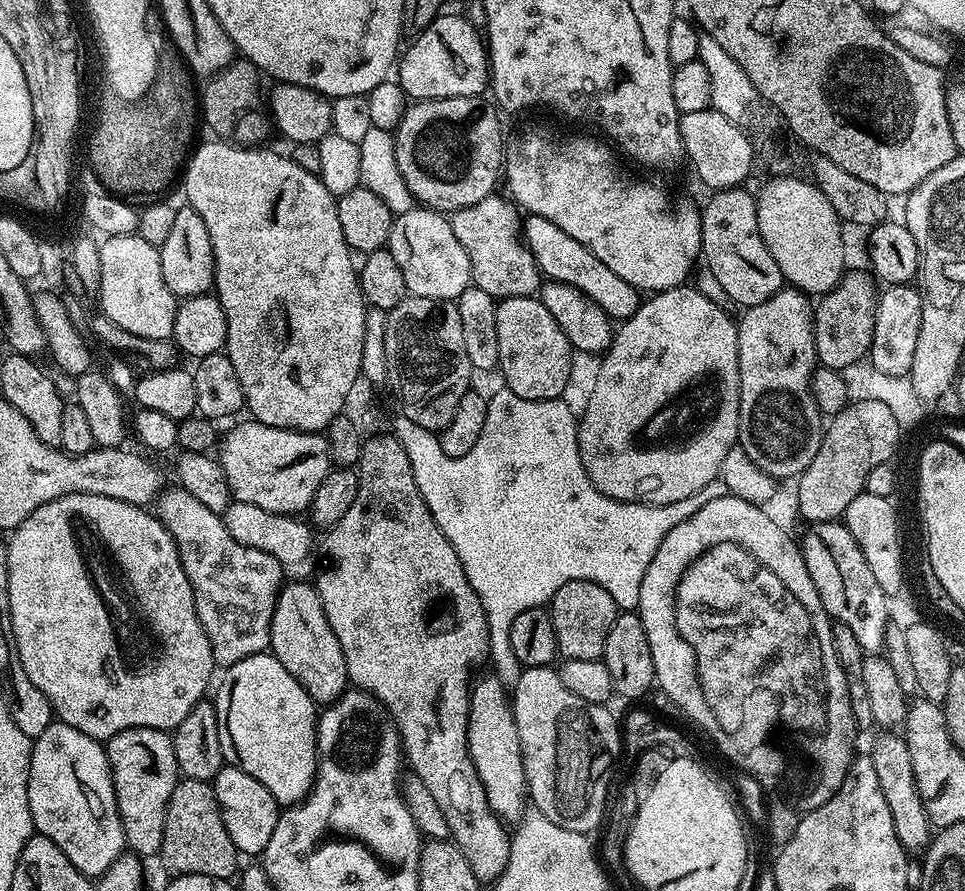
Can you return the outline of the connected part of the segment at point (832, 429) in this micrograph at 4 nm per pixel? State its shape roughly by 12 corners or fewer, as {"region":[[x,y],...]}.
{"region":[[881,397],[825,425],[800,518],[831,523],[889,463],[902,427]]}

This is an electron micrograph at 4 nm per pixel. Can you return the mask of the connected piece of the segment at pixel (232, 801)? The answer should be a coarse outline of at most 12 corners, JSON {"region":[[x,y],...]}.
{"region":[[246,770],[211,786],[237,853],[259,857],[281,805]]}

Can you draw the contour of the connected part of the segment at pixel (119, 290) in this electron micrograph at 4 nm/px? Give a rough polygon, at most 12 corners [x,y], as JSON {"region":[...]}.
{"region":[[100,244],[99,311],[140,338],[167,340],[178,297],[157,245]]}

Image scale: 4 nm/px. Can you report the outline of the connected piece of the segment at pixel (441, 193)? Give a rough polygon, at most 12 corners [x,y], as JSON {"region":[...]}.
{"region":[[417,100],[394,129],[417,205],[451,214],[497,191],[501,113]]}

